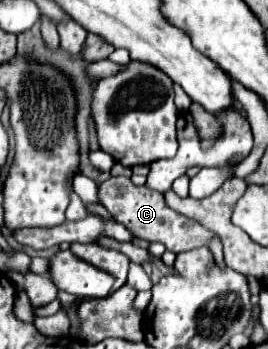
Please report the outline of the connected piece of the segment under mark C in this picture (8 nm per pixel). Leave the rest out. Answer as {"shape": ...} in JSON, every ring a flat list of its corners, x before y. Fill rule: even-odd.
{"shape":[[126,176,108,178,106,182,102,182,102,186,98,188,98,196,100,196,102,206,110,214,114,214,114,220,124,224,128,230,132,230,136,234,136,238,142,238,148,242,162,242,174,254,206,246,208,240,214,236,212,232,204,230,198,222,168,208,168,204,164,202,164,196,160,192,148,190,146,186,134,186,130,182,130,178,126,178]]}

